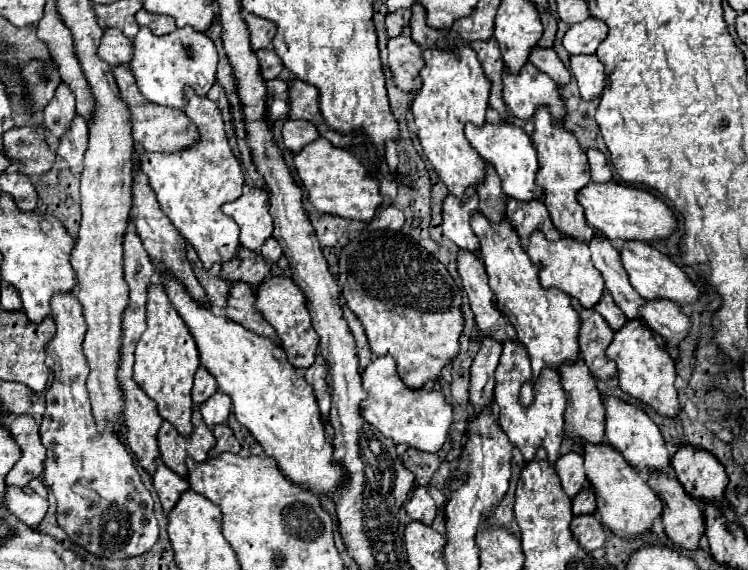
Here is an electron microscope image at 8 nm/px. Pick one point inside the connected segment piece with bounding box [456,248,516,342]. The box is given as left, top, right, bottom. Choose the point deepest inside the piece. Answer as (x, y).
(490, 320)

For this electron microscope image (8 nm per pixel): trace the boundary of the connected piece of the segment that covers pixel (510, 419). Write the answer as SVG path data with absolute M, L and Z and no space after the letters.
M508 340L504 342L504 350L496 368L496 388L494 398L500 406L500 428L508 436L508 440L524 454L524 460L532 460L538 446L544 446L548 452L548 460L554 464L558 460L560 442L564 438L564 408L566 408L566 396L560 384L560 374L552 372L552 368L544 368L540 376L534 380L534 402L530 406L520 404L520 388L524 382L534 380L528 354L524 352L524 346L520 340Z

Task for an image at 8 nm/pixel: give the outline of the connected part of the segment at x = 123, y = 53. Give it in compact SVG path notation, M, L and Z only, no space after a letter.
M106 28L100 46L98 46L100 60L108 62L110 66L116 64L128 64L132 60L132 42L116 28Z

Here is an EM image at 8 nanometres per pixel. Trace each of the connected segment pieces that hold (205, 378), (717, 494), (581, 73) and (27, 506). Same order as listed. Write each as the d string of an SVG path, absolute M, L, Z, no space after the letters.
M200 366L196 370L196 374L194 374L194 388L192 388L192 400L194 400L194 404L202 404L216 390L218 390L218 386L216 386L214 376L204 366Z
M680 444L672 456L670 466L690 496L710 502L722 500L726 506L722 488L726 488L728 476L724 472L724 466L710 452L694 448L690 444Z
M570 56L570 66L578 82L582 100L600 98L606 84L606 68L596 56Z
M8 486L6 488L6 508L14 516L24 520L24 524L36 526L44 518L48 510L48 502L36 496L36 492L32 492L30 486L24 486L24 488Z

